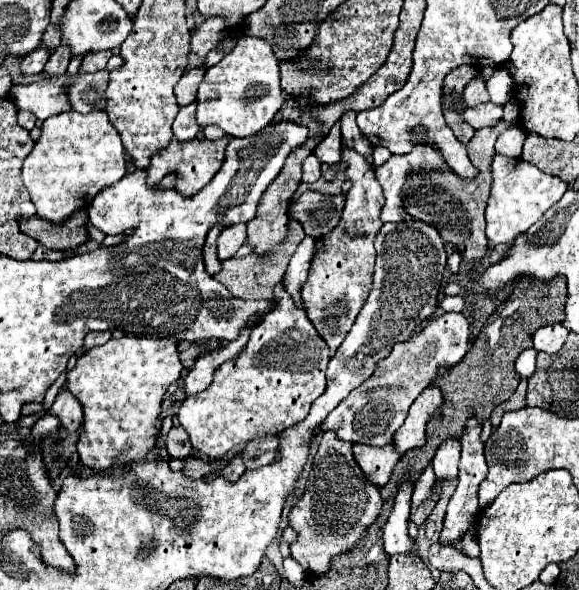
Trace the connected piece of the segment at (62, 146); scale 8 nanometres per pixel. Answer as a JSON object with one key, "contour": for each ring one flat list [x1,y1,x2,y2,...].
{"contour":[[66,111,44,121,42,137,24,161,22,179,38,215,52,223,62,223,76,209,88,207,104,187,120,181,126,169,120,133,110,123,106,111]]}

